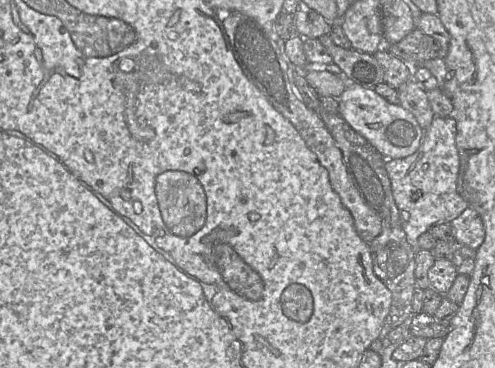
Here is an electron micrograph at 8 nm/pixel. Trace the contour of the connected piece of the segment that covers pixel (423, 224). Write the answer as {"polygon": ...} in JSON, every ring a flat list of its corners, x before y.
{"polygon":[[435,116,416,152,405,158,387,159,385,162,401,225,414,250,420,250,418,238,422,233,437,223,452,222,469,207,457,191,460,157,456,134,454,117]]}

